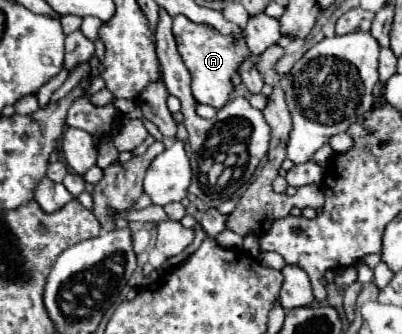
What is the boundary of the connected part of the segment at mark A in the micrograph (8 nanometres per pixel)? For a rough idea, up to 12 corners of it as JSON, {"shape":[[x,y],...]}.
{"shape":[[173,18],[199,104],[225,106],[243,38]]}

